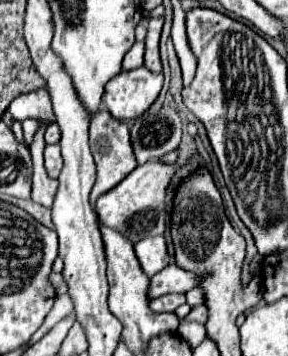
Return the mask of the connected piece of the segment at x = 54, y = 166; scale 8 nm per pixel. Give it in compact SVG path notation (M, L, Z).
M46 146L44 150L44 162L46 162L46 172L50 178L58 178L60 168L62 168L62 156L60 156L60 146Z

